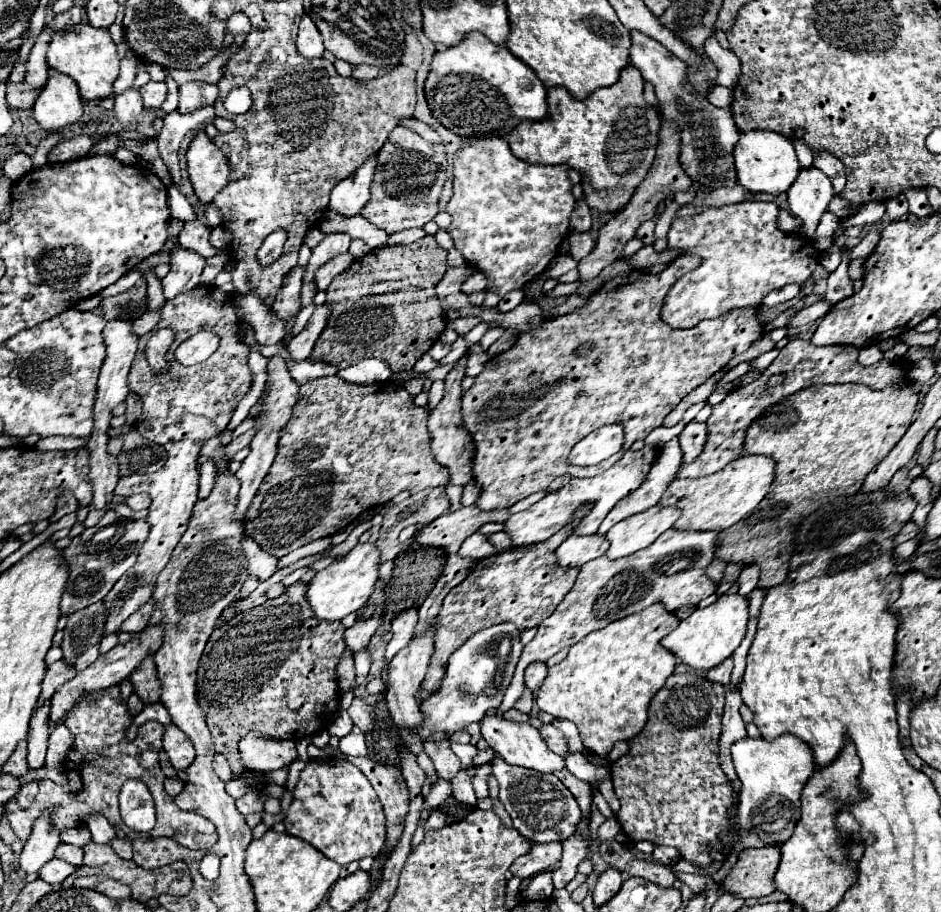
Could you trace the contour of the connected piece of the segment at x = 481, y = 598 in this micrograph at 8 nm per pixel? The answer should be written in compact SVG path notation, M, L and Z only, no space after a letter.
M567 525L549 541L529 547L515 547L493 557L481 559L471 571L471 575L445 597L445 603L437 615L435 653L421 683L421 689L425 693L435 693L439 689L449 655L459 649L475 631L505 621L511 621L519 627L519 631L525 631L537 627L555 611L555 607L563 601L563 597L569 593L577 579L577 569L561 569L553 553L555 547L559 547L559 543L571 533L573 527Z

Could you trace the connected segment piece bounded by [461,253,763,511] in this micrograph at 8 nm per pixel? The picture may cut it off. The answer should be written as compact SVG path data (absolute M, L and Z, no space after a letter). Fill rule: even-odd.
M685 253L671 261L659 275L633 271L625 277L607 281L603 289L591 297L587 307L563 317L545 319L539 329L523 333L509 351L497 355L495 363L487 365L475 377L473 387L461 397L461 415L463 425L475 443L473 477L481 487L481 497L475 503L479 509L507 509L531 493L545 491L553 479L567 473L573 477L599 475L617 459L611 457L591 467L575 467L567 463L575 443L603 425L617 423L625 431L623 447L629 449L637 439L645 439L653 429L661 427L663 419L685 395L723 369L735 355L747 351L751 343L763 335L763 327L757 321L757 309L731 309L689 331L671 329L661 321L661 305L667 291L679 277L699 267L699 263L699 255ZM583 341L591 341L595 347L591 353L577 357L575 349Z

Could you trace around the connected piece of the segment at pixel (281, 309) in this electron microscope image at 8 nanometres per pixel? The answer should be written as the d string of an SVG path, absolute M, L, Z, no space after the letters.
M293 267L285 279L283 285L277 293L275 303L271 305L271 311L281 319L287 321L293 315L297 315L301 311L301 303L299 303L299 291L303 285L303 269L301 267Z

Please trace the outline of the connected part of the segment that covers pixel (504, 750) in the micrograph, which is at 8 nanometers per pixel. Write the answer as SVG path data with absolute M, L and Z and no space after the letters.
M485 715L479 725L481 725L483 739L489 743L489 747L511 765L521 765L521 767L535 769L541 773L555 773L565 767L565 759L555 755L547 747L547 743L543 743L543 737L539 735L539 731L535 727L531 727L529 723L515 723L515 721L507 721L503 717L497 717L497 715L491 715L491 717Z

